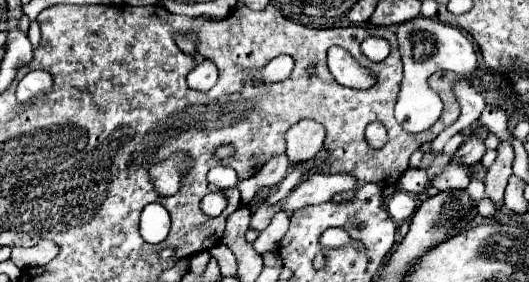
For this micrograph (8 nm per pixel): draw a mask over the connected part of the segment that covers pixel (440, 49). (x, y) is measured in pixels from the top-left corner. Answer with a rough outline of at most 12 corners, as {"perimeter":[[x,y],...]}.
{"perimeter":[[416,17],[396,27],[404,79],[396,121],[430,129],[436,71],[472,75],[476,51],[456,27]]}

